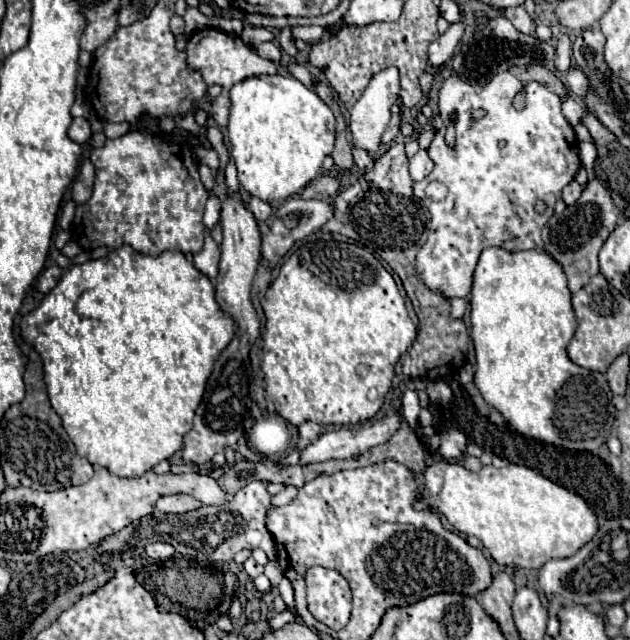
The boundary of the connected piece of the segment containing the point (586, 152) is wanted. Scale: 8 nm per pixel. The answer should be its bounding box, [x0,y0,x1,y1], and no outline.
[578,142,597,181]

